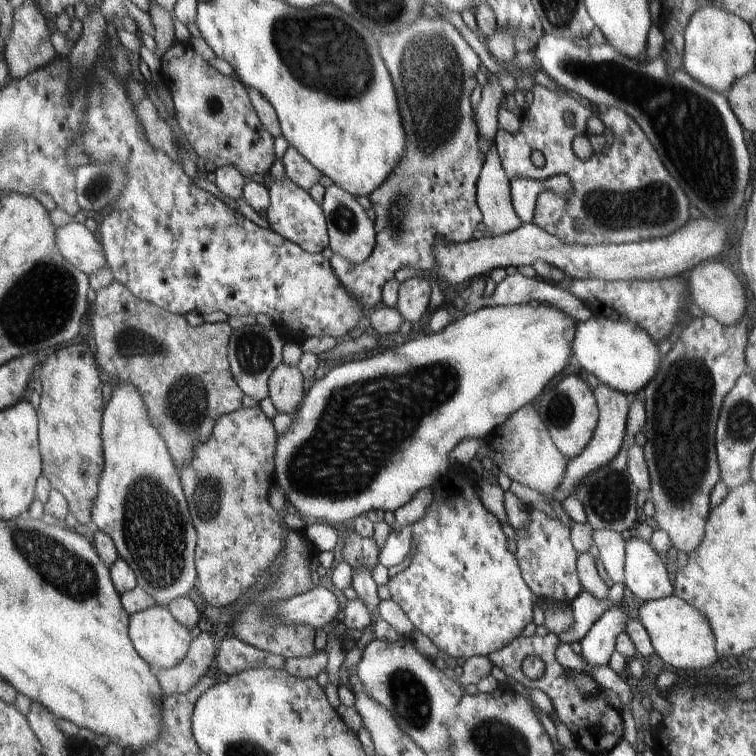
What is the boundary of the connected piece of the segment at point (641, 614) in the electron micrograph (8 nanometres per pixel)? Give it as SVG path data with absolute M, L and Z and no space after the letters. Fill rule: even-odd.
M676 595L646 602L634 612L634 616L644 625L654 652L664 660L665 665L671 664L674 669L700 670L721 660L708 619Z

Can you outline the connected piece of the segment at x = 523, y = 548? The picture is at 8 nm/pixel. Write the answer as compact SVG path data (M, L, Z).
M529 509L528 515L529 524L515 530L517 552L514 558L518 560L522 578L539 599L571 603L582 593L582 585L577 573L579 553L572 546L570 529L538 509Z

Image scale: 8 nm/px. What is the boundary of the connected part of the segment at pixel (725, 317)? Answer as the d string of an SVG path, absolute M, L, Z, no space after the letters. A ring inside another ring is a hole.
M710 258L694 264L690 268L689 282L686 288L697 304L706 315L714 317L720 324L738 324L746 316L746 308L749 307L751 299L745 283L738 279L738 276L726 267L722 262Z

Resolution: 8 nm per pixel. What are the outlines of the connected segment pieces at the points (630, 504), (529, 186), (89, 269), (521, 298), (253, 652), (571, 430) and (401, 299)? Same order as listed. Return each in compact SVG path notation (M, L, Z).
M626 436L620 450L618 450L618 454L616 454L616 458L610 464L590 472L574 490L574 494L578 496L582 501L582 506L584 506L587 523L594 530L609 530L628 535L637 526L638 507L636 507L636 495L638 494L638 488L632 482L627 466L628 449L633 444L634 441Z
M514 177L509 180L509 183L514 210L524 225L532 223L537 198L542 192L555 189L559 193L565 193L568 198L572 194L570 178L557 177L551 180L548 178L546 180L536 180Z
M78 222L56 227L56 246L62 258L88 276L107 268L101 242Z
M521 273L506 275L492 294L495 306L528 304L536 300L539 304L551 305L561 312L573 316L574 320L586 322L593 311L565 287L546 282L540 277L527 278Z
M226 635L216 650L214 668L220 677L229 677L264 667L284 670L285 662L283 656L254 648L234 635Z
M583 375L564 376L554 388L544 388L538 414L550 433L554 446L569 460L580 456L594 436L599 410L593 391Z
M414 276L399 283L397 305L395 308L408 322L420 322L422 316L430 311L430 284L426 278Z

